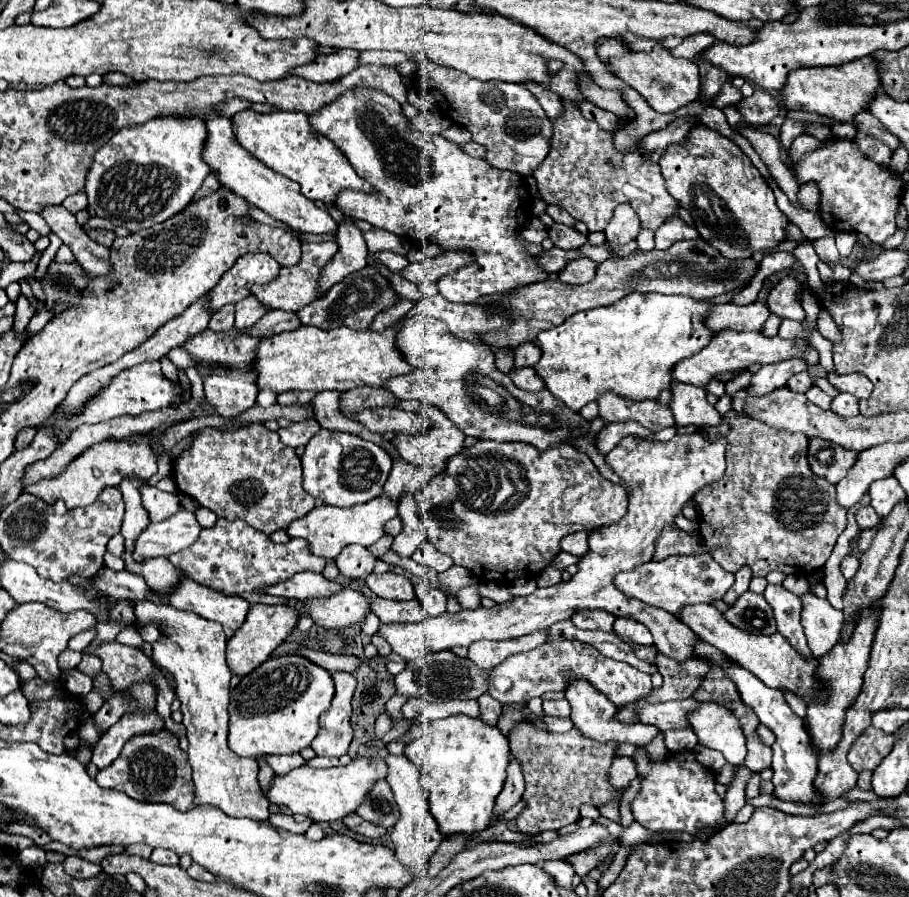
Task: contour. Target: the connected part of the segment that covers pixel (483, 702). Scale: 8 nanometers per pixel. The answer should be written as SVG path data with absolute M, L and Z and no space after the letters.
M484 693L484 697L478 699L478 705L480 705L480 715L478 719L488 723L488 725L494 725L496 727L496 721L498 717L502 715L502 705L500 701L496 701L494 697L490 697L488 693Z

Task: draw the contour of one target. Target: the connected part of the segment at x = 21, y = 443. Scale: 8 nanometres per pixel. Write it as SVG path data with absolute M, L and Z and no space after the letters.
M28 427L28 429L22 429L20 431L20 435L16 437L16 449L24 449L26 445L30 445L32 443L32 439L34 439L34 435L36 435L36 429L34 427Z

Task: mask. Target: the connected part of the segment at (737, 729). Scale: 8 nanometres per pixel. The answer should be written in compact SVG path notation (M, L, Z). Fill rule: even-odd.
M700 703L688 713L688 725L696 733L700 745L718 749L732 765L742 765L746 757L746 739L734 711L718 703Z

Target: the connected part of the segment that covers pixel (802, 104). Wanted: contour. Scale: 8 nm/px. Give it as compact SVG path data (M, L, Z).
M864 57L860 61L850 61L848 65L838 65L836 69L796 69L788 75L786 87L780 91L780 95L786 109L814 111L840 123L850 123L854 115L868 109L868 101L876 97L880 83L876 61L872 57Z

